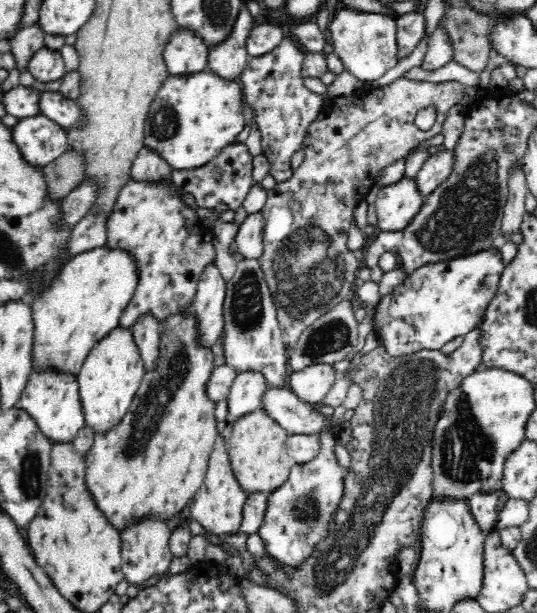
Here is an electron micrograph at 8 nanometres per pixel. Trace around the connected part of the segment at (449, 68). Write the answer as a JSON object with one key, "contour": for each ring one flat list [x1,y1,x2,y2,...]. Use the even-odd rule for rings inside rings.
{"contour":[[454,60,447,63,444,67,439,67,434,71,426,70,422,67,416,67,414,69,410,69,408,73,404,73,402,77,410,77,410,79,414,81,432,83,442,83,452,80,461,83,465,87,472,87,479,91,480,85,482,85,482,77,478,75,478,72,457,64]]}

